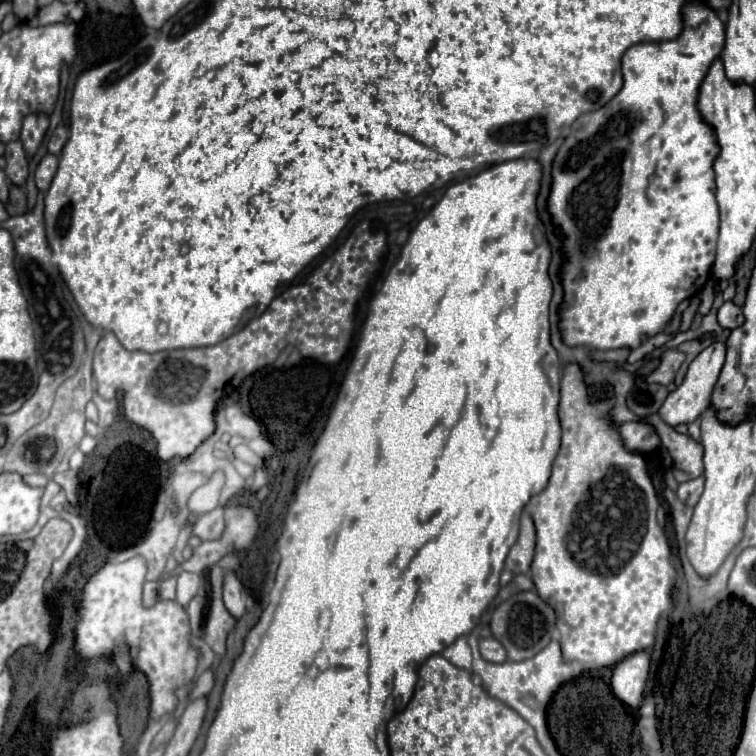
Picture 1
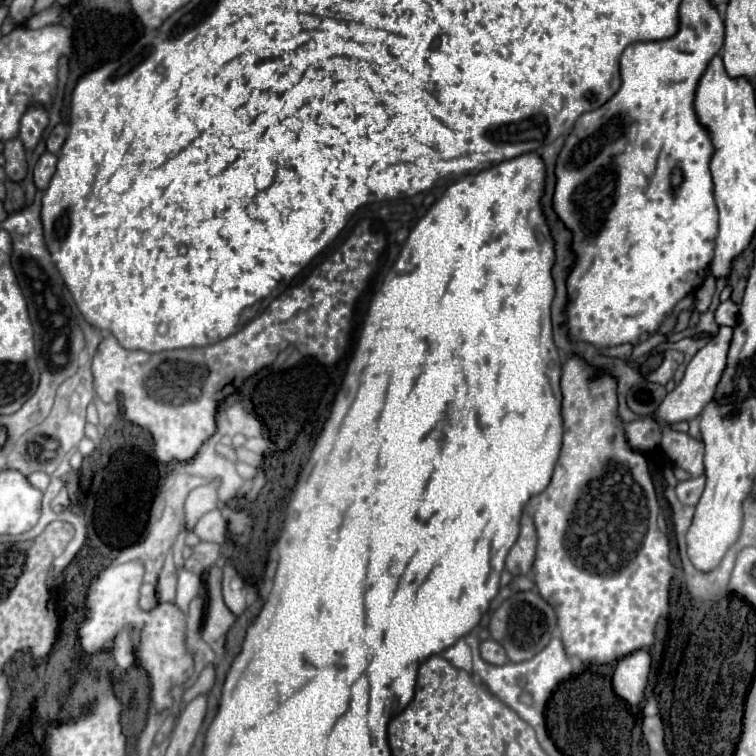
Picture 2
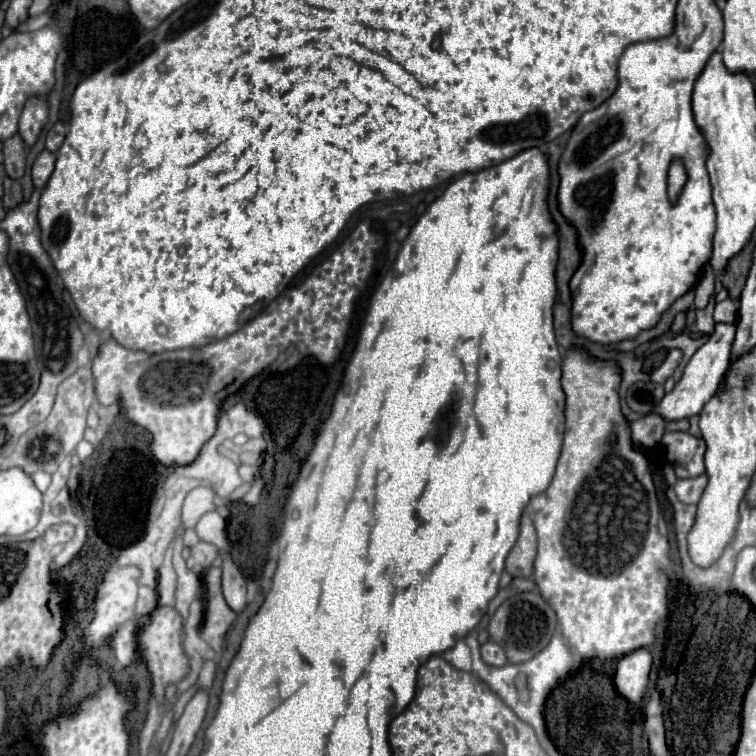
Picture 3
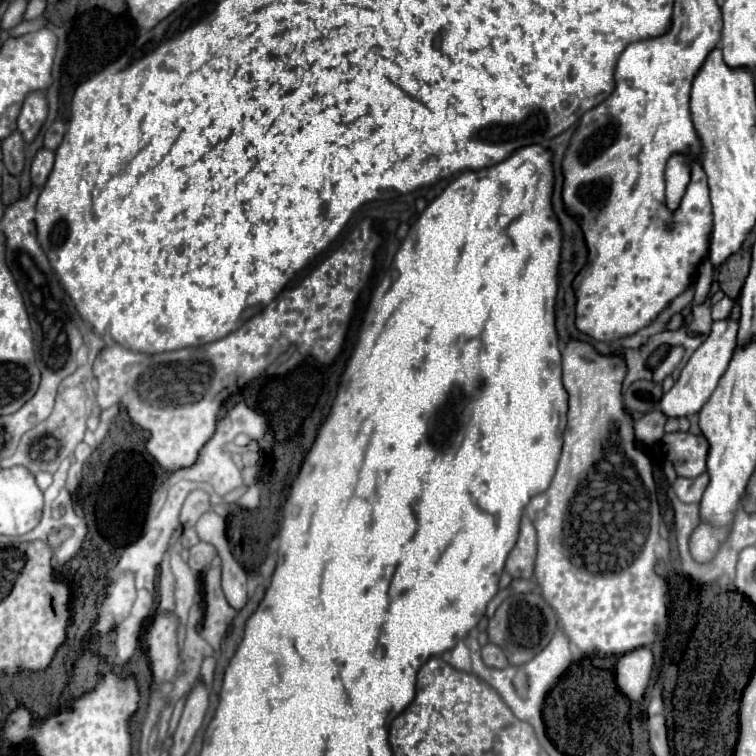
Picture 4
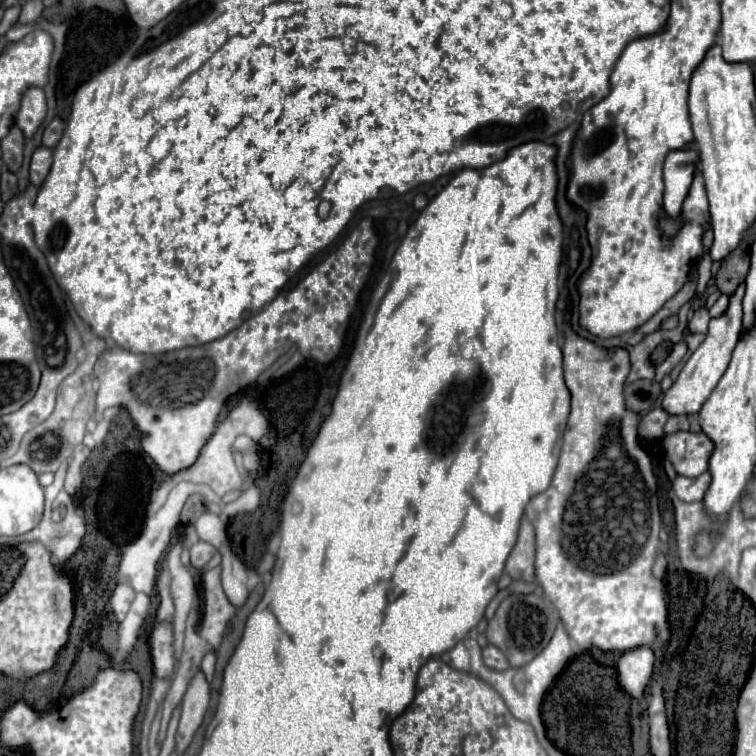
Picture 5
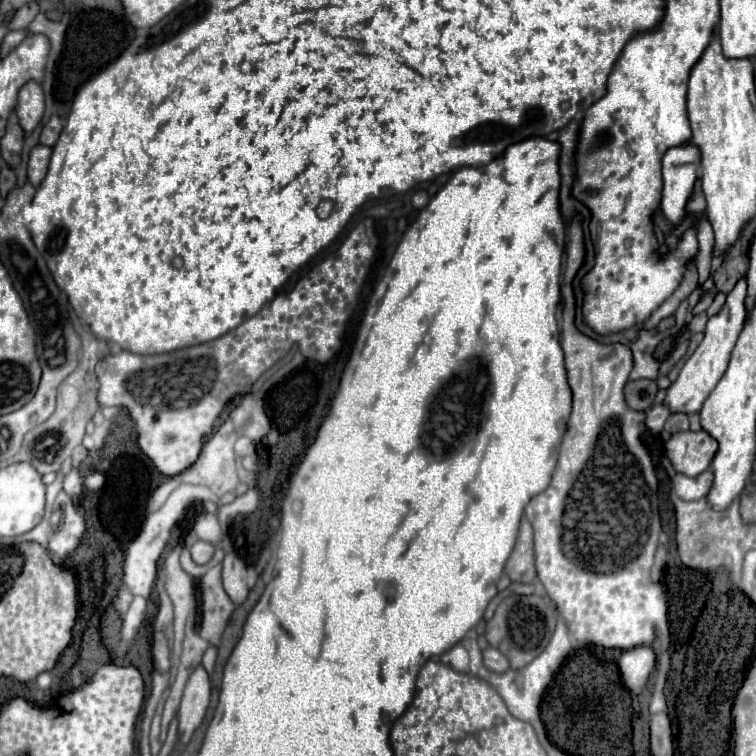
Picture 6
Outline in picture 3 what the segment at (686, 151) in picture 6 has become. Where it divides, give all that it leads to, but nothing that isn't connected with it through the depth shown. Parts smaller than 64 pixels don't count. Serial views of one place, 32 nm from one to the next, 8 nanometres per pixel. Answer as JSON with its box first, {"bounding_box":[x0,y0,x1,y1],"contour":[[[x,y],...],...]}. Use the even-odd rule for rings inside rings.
{"bounding_box":[668,160,686,200],"contour":[[[674,160],[672,166],[670,166],[670,172],[668,172],[668,196],[670,196],[672,200],[678,198],[684,182],[686,182],[686,170],[684,170],[682,162]]]}

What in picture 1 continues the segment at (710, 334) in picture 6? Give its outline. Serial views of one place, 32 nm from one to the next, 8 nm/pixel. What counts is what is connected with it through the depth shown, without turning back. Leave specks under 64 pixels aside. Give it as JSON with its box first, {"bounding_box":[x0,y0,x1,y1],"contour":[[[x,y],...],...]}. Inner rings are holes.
{"bounding_box":[658,342,726,426],"contour":[[[716,342],[716,344],[708,346],[708,348],[690,364],[684,382],[682,382],[674,392],[668,394],[666,402],[662,404],[662,408],[660,408],[660,412],[658,412],[658,416],[660,416],[666,424],[670,424],[670,426],[690,424],[690,422],[694,422],[694,420],[710,406],[710,394],[712,394],[712,388],[714,388],[714,384],[716,384],[716,380],[718,380],[718,374],[720,374],[720,370],[722,370],[722,366],[724,366],[724,356],[726,356],[726,346],[724,346],[724,342]]]}

